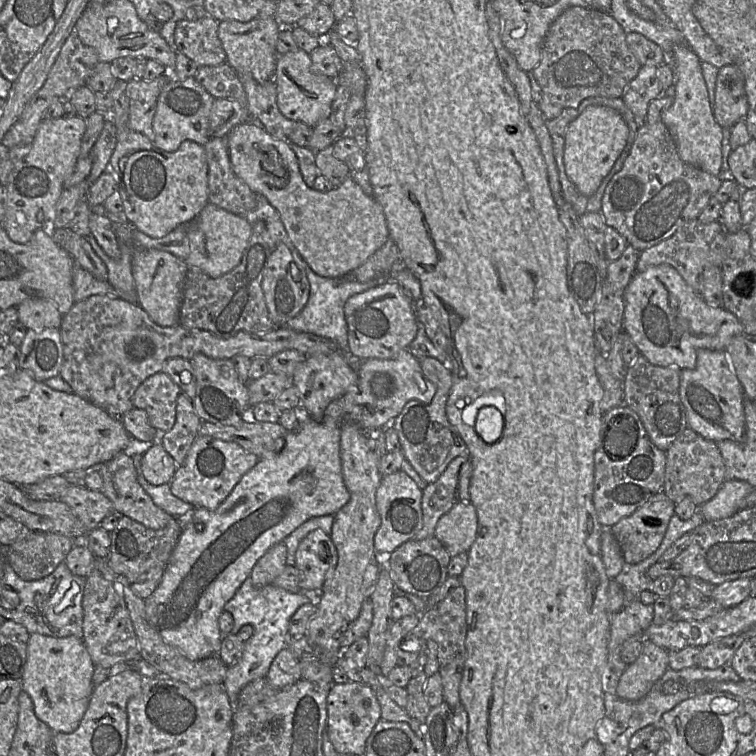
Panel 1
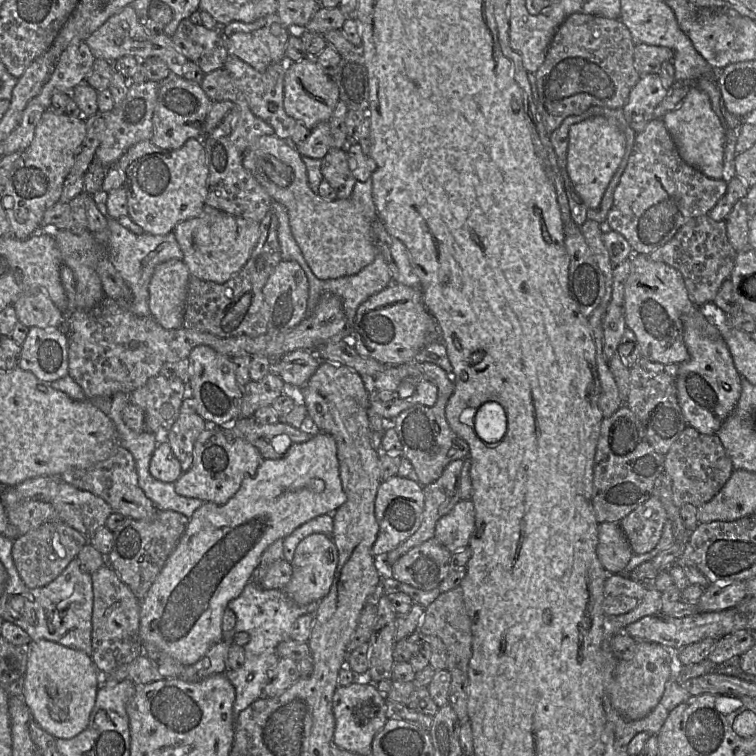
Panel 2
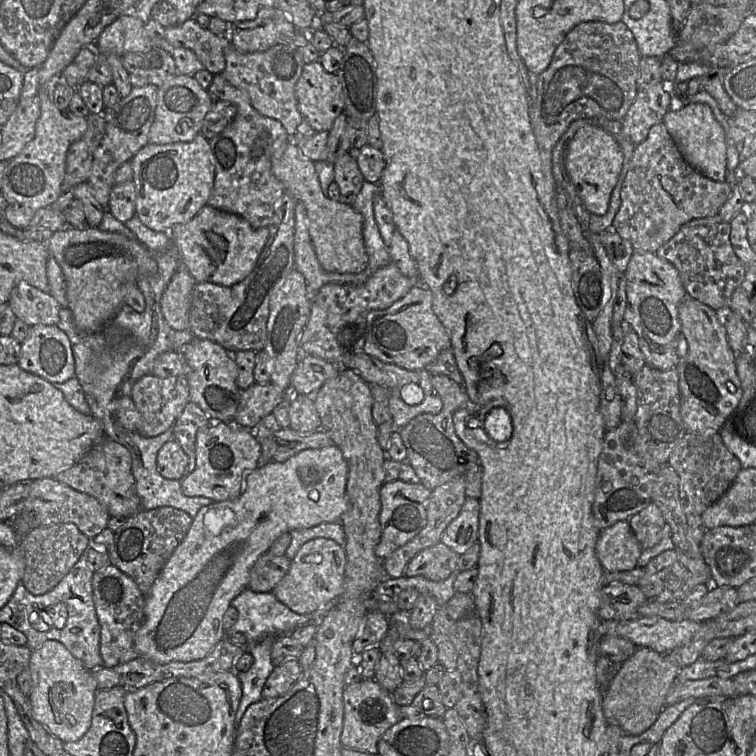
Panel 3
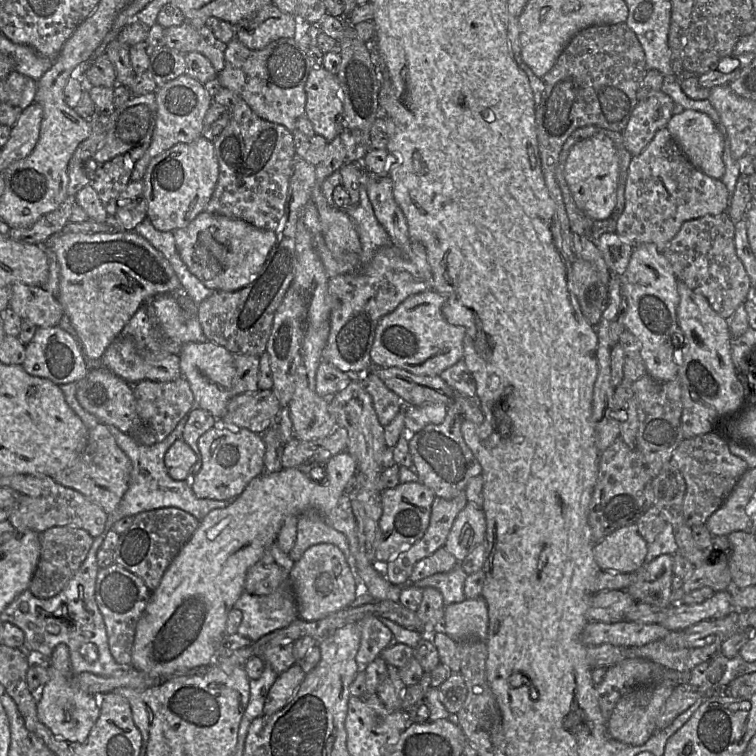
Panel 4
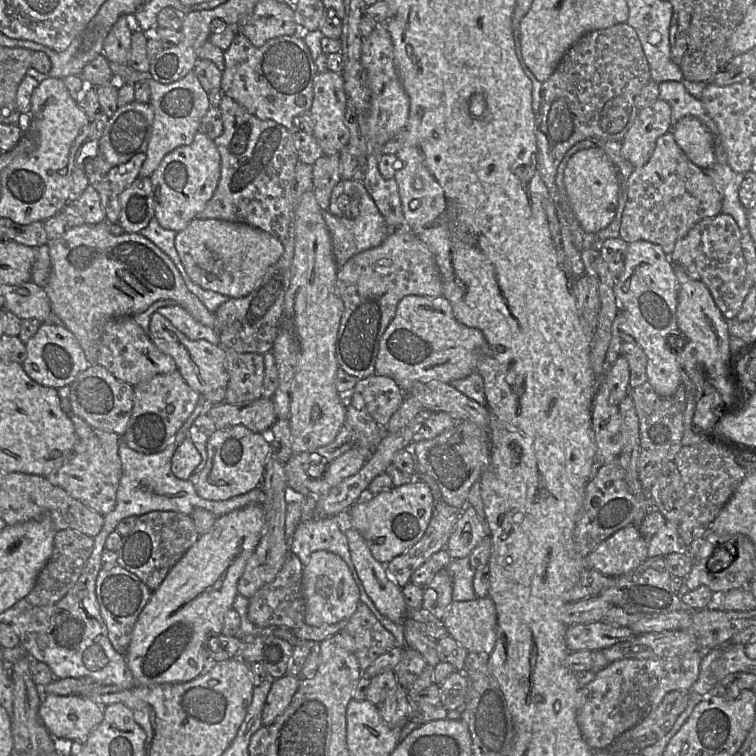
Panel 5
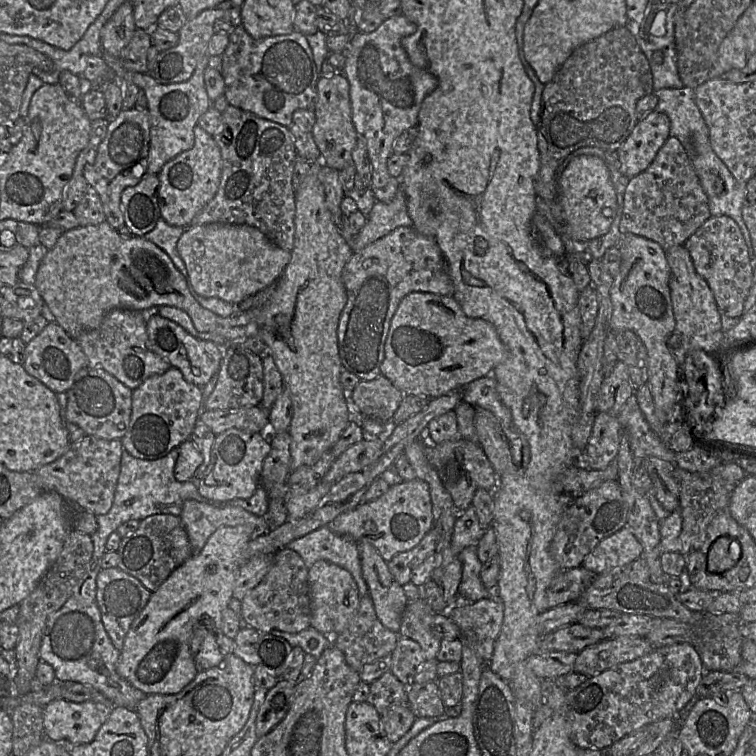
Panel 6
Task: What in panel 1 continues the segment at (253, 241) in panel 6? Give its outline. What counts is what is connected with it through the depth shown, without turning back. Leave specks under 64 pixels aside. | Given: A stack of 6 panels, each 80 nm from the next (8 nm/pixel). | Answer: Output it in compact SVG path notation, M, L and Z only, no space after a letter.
M207 203L187 227L190 253L185 262L212 278L221 277L239 265L251 234L252 225L243 216Z

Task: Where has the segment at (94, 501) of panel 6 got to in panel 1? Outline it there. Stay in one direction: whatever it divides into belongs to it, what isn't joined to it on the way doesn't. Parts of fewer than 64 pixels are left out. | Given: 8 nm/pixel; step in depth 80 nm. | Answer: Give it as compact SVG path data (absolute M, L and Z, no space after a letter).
M130 449L116 454L112 459L91 466L87 469L73 470L63 475L71 484L98 491L105 495L114 505L114 510L128 516L147 528L159 530L164 528L174 517L159 508L138 482L133 452Z

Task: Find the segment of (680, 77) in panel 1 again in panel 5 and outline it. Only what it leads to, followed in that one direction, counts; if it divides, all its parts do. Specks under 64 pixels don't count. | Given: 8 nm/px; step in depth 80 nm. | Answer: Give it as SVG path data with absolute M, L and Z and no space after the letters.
M681 118L670 132L680 149L697 167L707 170L715 164L713 135L697 118Z

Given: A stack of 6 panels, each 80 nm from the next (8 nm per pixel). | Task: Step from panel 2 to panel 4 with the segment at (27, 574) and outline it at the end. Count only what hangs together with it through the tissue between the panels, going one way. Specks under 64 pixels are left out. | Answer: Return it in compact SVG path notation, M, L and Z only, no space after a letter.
M68 526L53 527L39 534L40 557L28 590L39 599L60 593L85 561L93 539L85 530Z

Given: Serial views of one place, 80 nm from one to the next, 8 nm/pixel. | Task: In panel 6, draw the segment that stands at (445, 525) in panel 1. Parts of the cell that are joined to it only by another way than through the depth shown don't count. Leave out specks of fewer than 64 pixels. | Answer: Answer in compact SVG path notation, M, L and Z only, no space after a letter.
M473 506L458 513L451 538L454 554L459 555L465 548L475 546L484 531Z

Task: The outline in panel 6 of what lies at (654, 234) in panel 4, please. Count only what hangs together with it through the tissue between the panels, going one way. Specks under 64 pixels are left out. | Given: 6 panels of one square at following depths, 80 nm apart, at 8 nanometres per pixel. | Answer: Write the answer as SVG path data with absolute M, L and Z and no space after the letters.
M670 136L651 164L629 179L619 231L622 235L642 236L668 250L683 245L710 217L708 198L692 163L680 141Z

